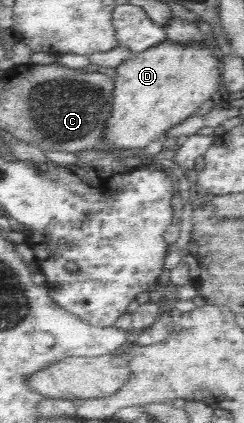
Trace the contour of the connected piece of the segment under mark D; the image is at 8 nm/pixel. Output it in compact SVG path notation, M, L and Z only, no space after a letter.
M166 39L120 63L114 78L112 113L103 133L106 149L136 149L156 139L165 141L164 135L174 125L191 118L217 91L222 80L218 60L205 43L186 46Z

